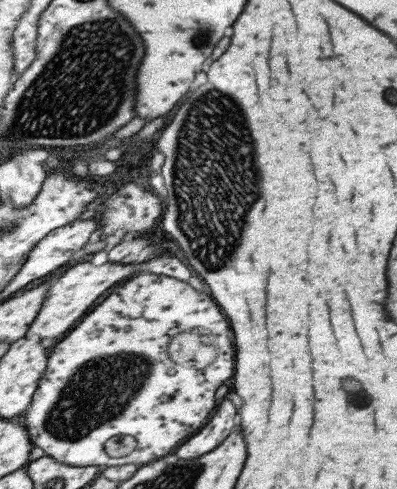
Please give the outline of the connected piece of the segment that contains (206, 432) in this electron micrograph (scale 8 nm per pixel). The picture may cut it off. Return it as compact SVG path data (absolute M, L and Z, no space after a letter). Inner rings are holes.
M219 400L215 413L203 427L173 451L179 459L195 459L215 449L234 429L237 411L230 400Z

